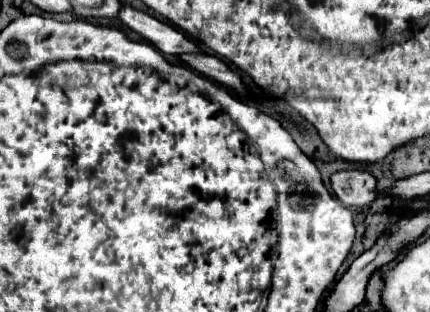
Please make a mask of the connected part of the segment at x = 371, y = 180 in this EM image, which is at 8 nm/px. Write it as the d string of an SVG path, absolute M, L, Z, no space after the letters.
M342 170L332 174L332 190L344 206L366 206L376 200L376 178L364 170Z

